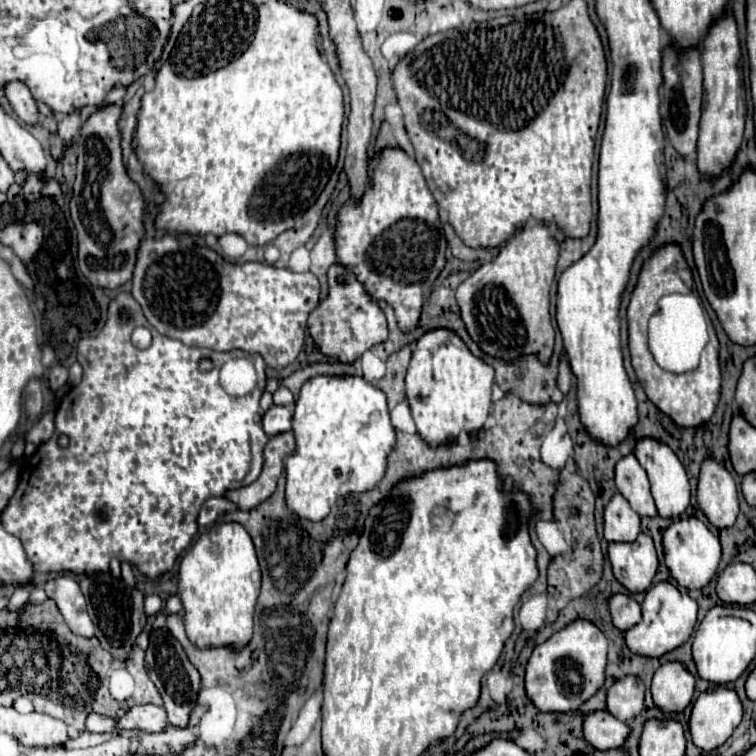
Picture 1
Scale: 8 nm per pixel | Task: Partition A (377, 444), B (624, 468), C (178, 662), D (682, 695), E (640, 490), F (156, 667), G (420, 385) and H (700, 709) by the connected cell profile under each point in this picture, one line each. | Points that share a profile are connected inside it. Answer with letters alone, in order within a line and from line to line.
A
B E
C F
D
G
H

